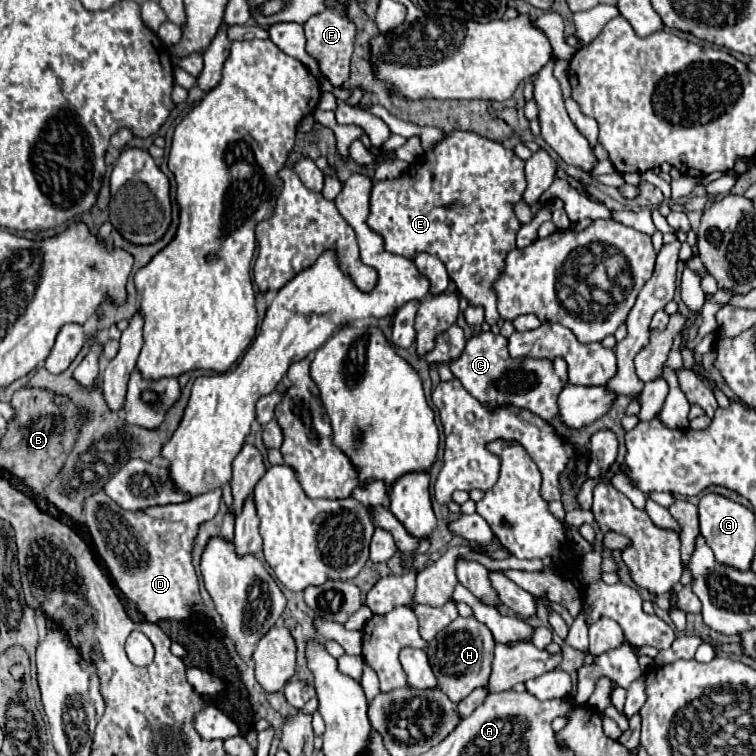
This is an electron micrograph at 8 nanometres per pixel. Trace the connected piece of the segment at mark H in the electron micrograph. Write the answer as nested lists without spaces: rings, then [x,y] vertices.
[[[457,617],[455,621],[451,621],[451,625],[437,633],[437,637],[429,641],[427,647],[427,657],[437,677],[439,689],[451,701],[457,703],[463,697],[467,697],[473,689],[485,687],[487,677],[491,673],[493,647],[495,647],[493,633],[489,629],[483,629],[483,625],[475,617]]]

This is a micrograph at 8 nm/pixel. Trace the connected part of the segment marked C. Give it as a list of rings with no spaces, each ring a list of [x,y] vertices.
[[[481,331],[473,335],[463,353],[449,363],[449,369],[453,375],[463,383],[463,387],[483,401],[485,405],[495,405],[503,401],[511,401],[513,405],[531,409],[533,413],[539,413],[545,421],[559,415],[557,397],[567,385],[567,363],[563,359],[529,359],[529,357],[517,357],[511,359],[507,351],[507,339],[503,335],[495,335],[491,331]]]

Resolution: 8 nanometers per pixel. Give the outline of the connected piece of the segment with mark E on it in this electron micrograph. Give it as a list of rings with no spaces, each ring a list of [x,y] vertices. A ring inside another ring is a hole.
[[[453,131],[449,133],[447,139],[443,139],[435,149],[427,151],[419,161],[415,161],[413,165],[409,165],[407,173],[403,173],[401,177],[393,179],[393,181],[377,181],[375,187],[373,187],[373,193],[371,193],[371,209],[369,209],[369,217],[367,217],[367,225],[383,239],[385,243],[385,249],[389,253],[397,253],[397,255],[403,255],[403,257],[409,257],[413,259],[415,253],[429,253],[429,255],[435,255],[443,261],[449,277],[453,277],[453,283],[455,287],[459,289],[459,293],[463,293],[463,297],[471,303],[471,305],[481,305],[485,309],[485,321],[489,325],[495,325],[497,319],[499,319],[499,311],[497,311],[497,301],[495,301],[495,293],[491,293],[491,281],[495,281],[495,277],[499,277],[499,269],[503,269],[503,257],[515,249],[515,235],[517,231],[521,229],[521,223],[517,221],[515,213],[513,213],[513,203],[515,201],[521,201],[521,195],[523,195],[523,189],[525,189],[527,181],[525,181],[525,173],[523,173],[523,161],[509,149],[505,149],[501,143],[495,143],[495,141],[489,141],[477,133],[469,133],[469,131]]]

